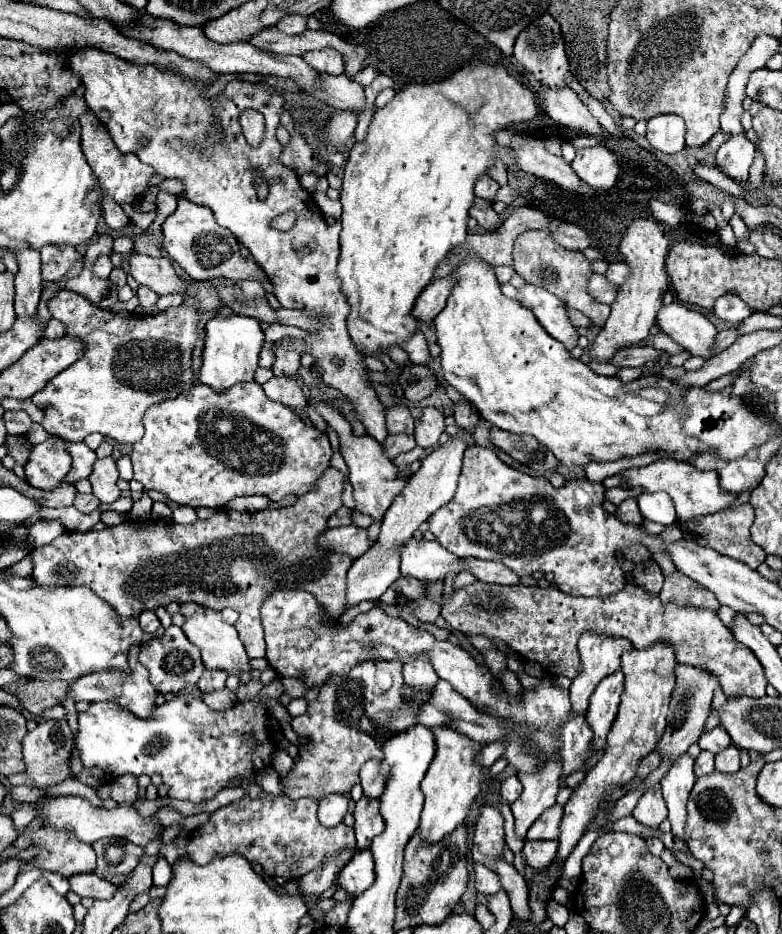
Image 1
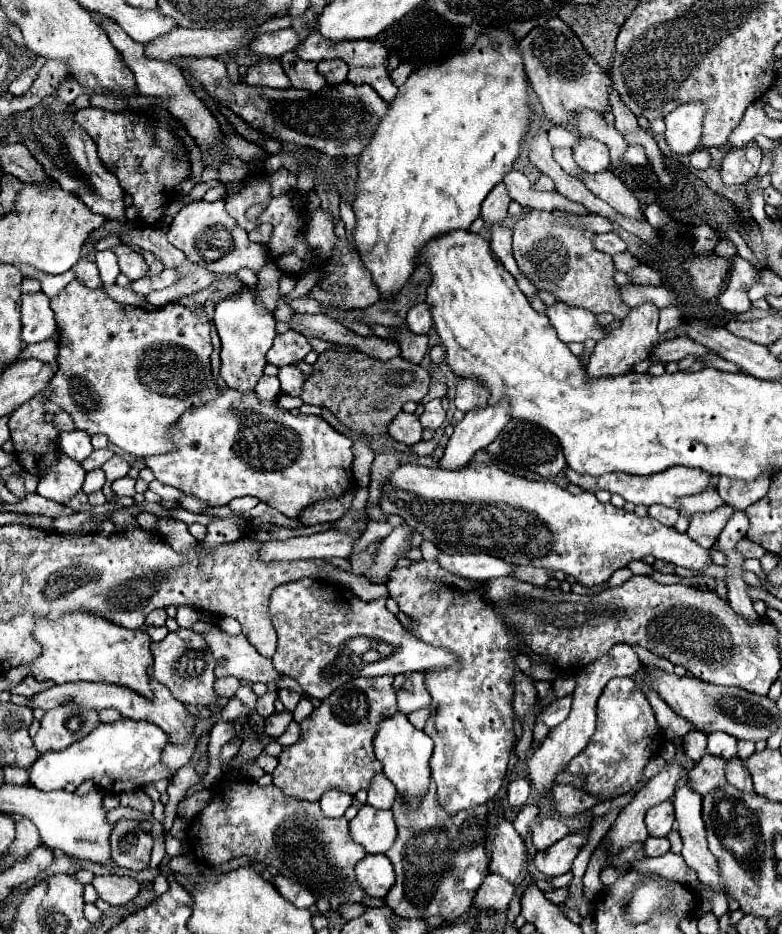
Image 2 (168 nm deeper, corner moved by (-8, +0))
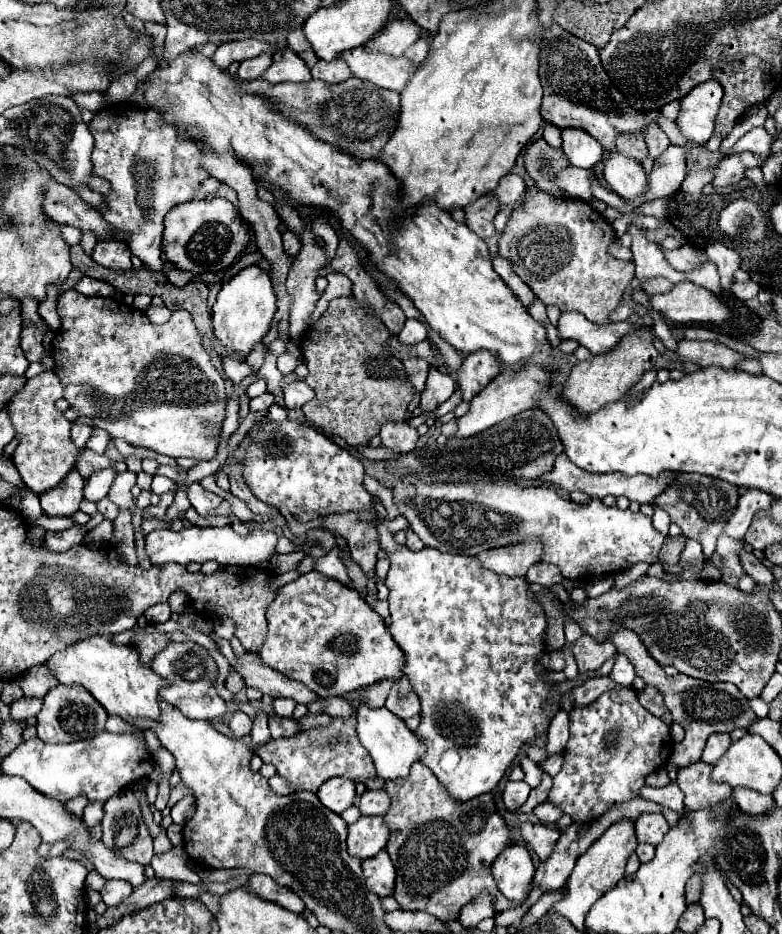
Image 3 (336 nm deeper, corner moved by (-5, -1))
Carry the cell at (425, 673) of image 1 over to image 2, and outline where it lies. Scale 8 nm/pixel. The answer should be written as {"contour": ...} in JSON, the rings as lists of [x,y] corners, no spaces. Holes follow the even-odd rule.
{"contour":[[[425,672],[399,674],[393,680],[393,686],[397,688],[397,708],[405,716],[419,708],[429,706],[431,702],[431,696],[425,688]]]}

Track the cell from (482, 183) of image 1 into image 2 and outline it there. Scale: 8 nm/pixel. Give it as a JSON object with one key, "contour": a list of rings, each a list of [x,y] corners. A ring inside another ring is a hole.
{"contour":[[[497,184],[481,204],[481,218],[483,218],[485,226],[493,226],[497,222],[501,224],[507,218],[509,202],[511,202],[511,198],[507,194],[505,184]]]}

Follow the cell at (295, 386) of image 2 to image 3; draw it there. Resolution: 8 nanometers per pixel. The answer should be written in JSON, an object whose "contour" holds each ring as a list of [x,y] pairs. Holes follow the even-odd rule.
{"contour":[[[292,381],[292,383],[284,385],[282,391],[284,391],[284,403],[288,409],[302,407],[304,403],[308,403],[314,397],[314,391],[304,381]]]}

